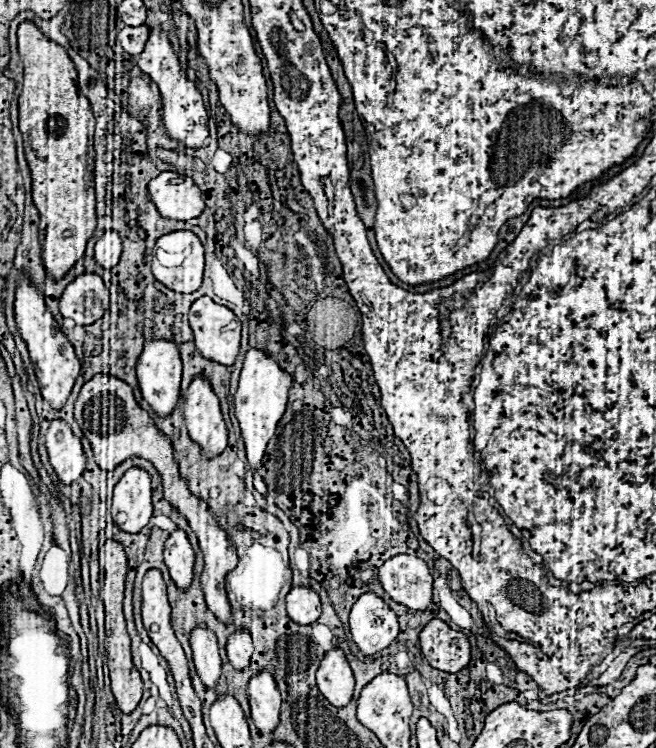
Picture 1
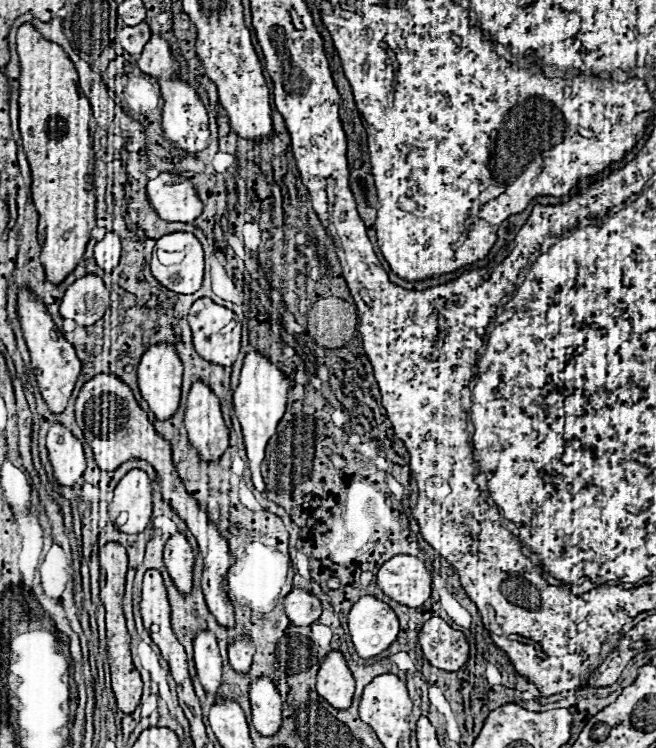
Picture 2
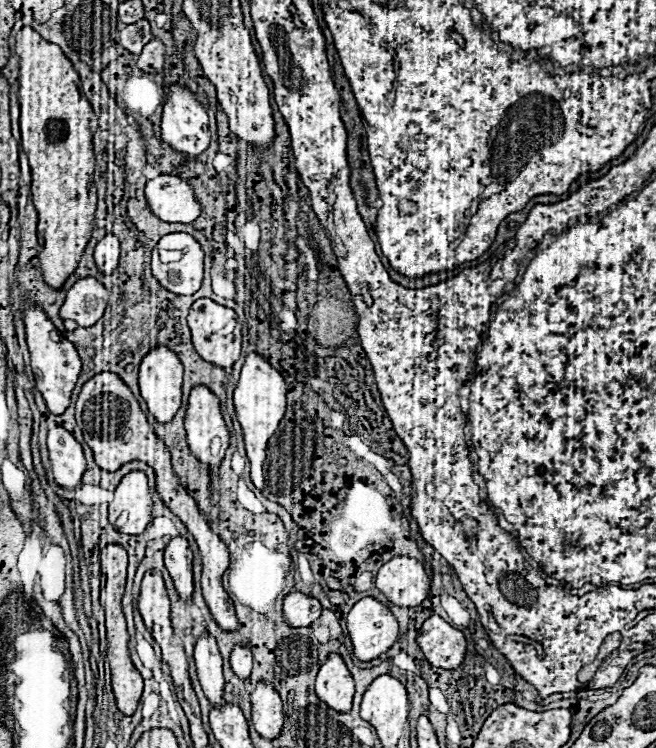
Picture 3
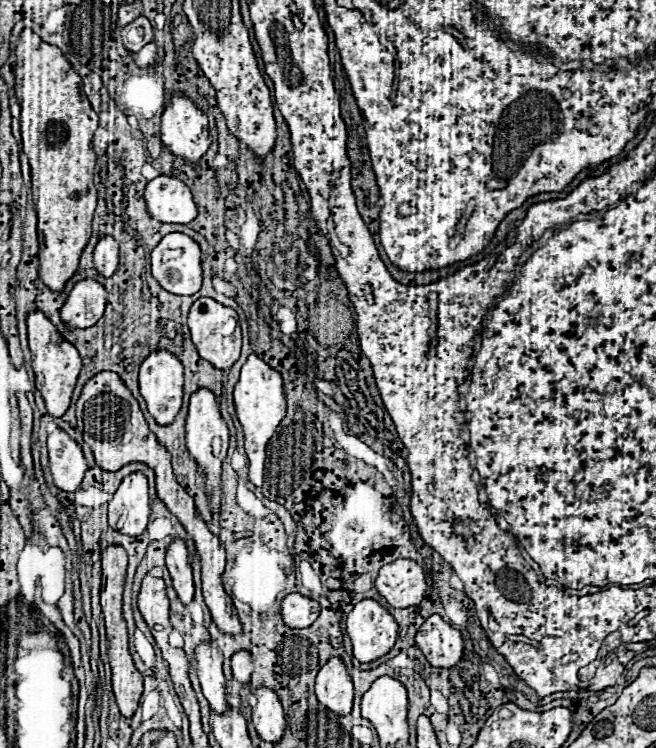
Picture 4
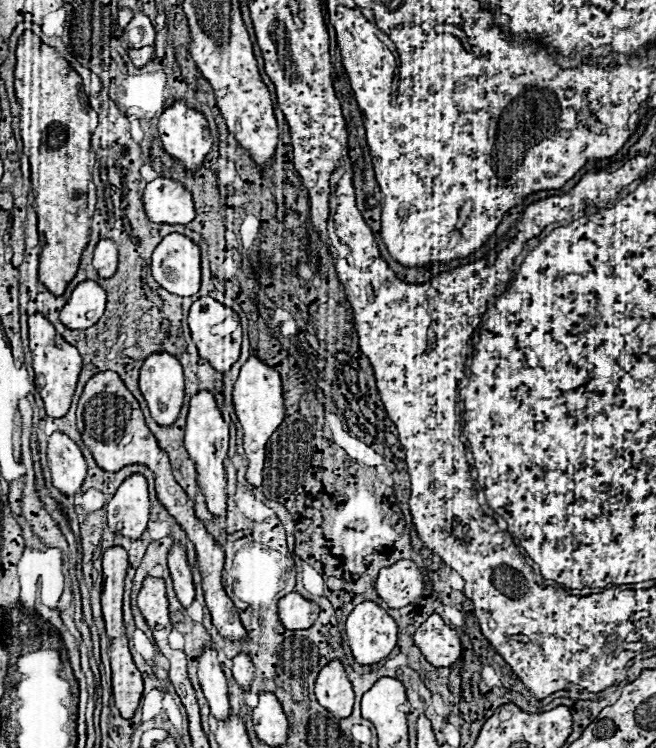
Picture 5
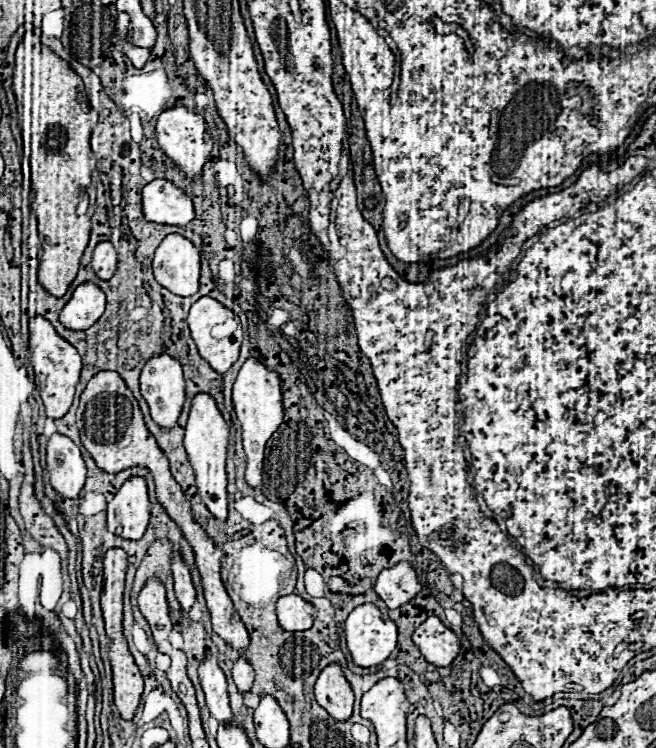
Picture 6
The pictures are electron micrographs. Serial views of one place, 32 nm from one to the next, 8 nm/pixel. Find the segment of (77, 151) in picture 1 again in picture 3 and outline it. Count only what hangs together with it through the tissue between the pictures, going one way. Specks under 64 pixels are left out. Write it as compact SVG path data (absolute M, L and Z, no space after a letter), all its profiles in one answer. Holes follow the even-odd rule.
M22 26L16 36L16 54L19 58L18 100L20 104L20 132L22 148L28 154L32 168L32 202L38 210L38 236L42 244L40 264L46 284L60 288L64 280L76 270L88 240L92 238L94 228L94 210L96 210L96 192L92 184L94 174L94 152L92 152L92 134L98 128L96 116L90 108L90 102L80 94L80 78L72 62L60 50L58 44L46 42L30 26Z

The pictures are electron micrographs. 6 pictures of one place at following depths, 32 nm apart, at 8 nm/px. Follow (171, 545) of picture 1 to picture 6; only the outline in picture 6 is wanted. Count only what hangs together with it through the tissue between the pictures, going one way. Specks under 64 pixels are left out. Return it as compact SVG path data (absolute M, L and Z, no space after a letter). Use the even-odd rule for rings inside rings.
M174 550L174 552L172 552L170 568L172 568L172 576L174 576L176 598L178 598L178 602L182 604L184 612L188 612L190 606L194 604L194 600L196 600L196 590L194 590L190 570L188 570L188 566L184 564L184 558L182 558L182 552L180 552L180 550Z

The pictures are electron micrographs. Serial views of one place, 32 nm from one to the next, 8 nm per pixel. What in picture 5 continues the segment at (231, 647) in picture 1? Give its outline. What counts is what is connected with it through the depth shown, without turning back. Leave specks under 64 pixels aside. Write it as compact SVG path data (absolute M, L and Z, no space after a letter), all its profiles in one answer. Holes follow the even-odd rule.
M240 652L238 656L232 658L232 674L234 674L234 680L236 680L244 690L250 688L252 672L254 672L254 664L250 662L250 656L248 656L246 652Z

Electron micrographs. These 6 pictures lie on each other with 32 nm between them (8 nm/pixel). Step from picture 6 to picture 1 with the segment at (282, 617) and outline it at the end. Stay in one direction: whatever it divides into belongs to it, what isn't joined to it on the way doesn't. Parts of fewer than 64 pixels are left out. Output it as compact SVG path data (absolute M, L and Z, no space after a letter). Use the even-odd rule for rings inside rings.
M292 586L286 596L286 608L296 624L312 624L320 618L320 598L308 586Z

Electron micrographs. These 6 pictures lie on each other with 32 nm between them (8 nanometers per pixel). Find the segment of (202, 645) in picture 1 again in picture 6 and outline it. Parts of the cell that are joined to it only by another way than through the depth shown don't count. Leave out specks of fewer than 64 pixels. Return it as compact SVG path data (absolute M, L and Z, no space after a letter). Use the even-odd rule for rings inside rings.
M206 654L198 668L200 684L206 694L206 704L210 708L210 716L214 716L218 722L232 720L232 710L228 704L228 692L226 692L226 676L218 666L218 658L212 654Z

